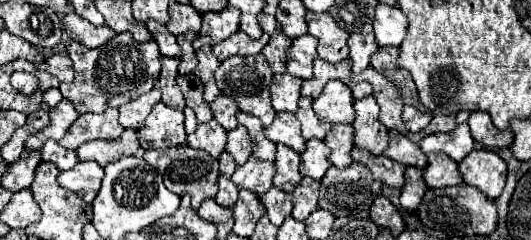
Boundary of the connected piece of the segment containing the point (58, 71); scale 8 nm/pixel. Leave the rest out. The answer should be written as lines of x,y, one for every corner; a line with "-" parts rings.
56,53
52,57
48,57
44,63
36,65
40,71
46,71
50,75
54,75
58,81
62,83
72,83
74,79
74,67
72,67
72,61
68,59
68,55
62,55
62,53

